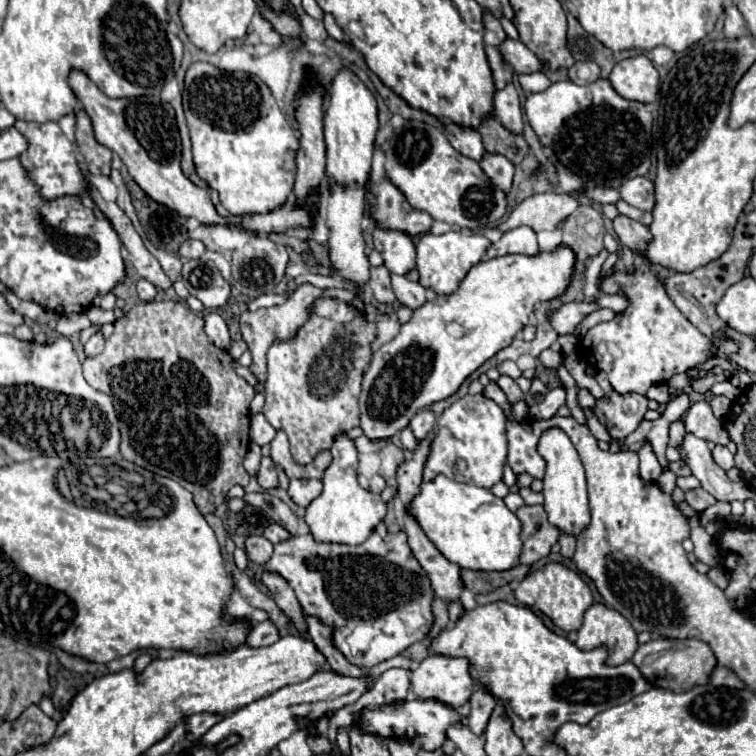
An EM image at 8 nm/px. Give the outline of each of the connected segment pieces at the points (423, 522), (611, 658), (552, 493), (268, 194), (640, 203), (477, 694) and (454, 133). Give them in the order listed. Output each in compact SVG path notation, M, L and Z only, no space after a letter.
M440 475L430 483L422 483L420 493L412 499L410 513L438 551L462 569L508 571L518 565L522 551L520 519L490 489L458 483Z
M592 605L584 613L584 623L578 631L576 647L582 651L604 647L608 651L606 665L618 667L632 661L632 655L638 649L638 641L636 631L620 613L604 605Z
M548 429L548 433L544 433L538 445L538 453L546 459L542 495L544 495L544 509L548 513L548 521L550 525L558 527L560 533L578 537L590 525L590 505L588 505L586 479L584 479L584 467L580 463L580 457L568 435L560 429Z
M194 63L186 71L184 111L192 137L196 173L220 195L220 203L232 215L268 213L288 201L294 187L298 139L266 83L248 73L226 73L210 63Z
M636 177L632 181L626 181L620 187L620 197L638 209L644 211L652 211L656 205L656 197L654 197L654 183L648 181L646 177Z
M474 691L474 695L470 697L470 705L472 705L472 711L470 711L468 727L472 729L472 733L482 735L486 731L490 715L496 707L496 699L486 691Z
M446 125L446 135L448 135L452 147L458 153L462 153L464 157L474 159L476 163L480 163L484 159L486 149L484 149L484 143L482 143L480 133L472 131L472 129L458 127L458 125Z

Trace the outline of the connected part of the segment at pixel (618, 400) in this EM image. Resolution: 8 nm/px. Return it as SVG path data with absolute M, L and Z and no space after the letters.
M598 371L596 381L606 393L606 399L598 401L598 405L594 407L596 417L614 439L626 439L628 433L632 433L642 421L642 415L648 409L648 399L638 393L618 395L612 389L606 373Z

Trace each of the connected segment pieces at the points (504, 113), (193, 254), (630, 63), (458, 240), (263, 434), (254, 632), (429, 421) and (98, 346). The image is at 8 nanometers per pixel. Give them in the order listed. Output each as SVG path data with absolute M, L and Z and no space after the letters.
M508 81L504 89L496 91L494 109L506 129L510 129L514 133L522 133L522 107L520 107L518 91L512 81Z
M194 239L184 241L184 245L180 247L180 255L186 259L200 259L206 251L208 251L206 245L202 241L194 241Z
M644 55L616 63L610 73L610 83L624 99L640 103L652 103L660 89L658 71Z
M482 227L451 229L442 235L435 235L430 231L424 233L416 245L416 269L420 273L420 285L430 287L440 295L454 293L460 281L470 271L470 267L474 267L484 259L488 247L490 247L490 239L486 239Z
M252 413L250 415L249 436L256 445L264 447L264 445L268 445L276 437L276 429L266 421L264 413Z
M264 621L264 623L258 623L250 629L250 633L246 637L246 645L248 647L266 647L266 645L276 643L278 639L280 637L276 633L276 627L270 621Z
M428 409L420 411L420 413L410 421L410 429L412 429L412 433L414 433L414 437L416 437L418 441L422 441L426 435L430 435L432 429L434 429L434 425L436 425L436 417L434 417L434 413L428 411Z
M96 333L86 345L84 345L84 351L86 351L86 355L96 355L96 353L100 353L104 349L104 339L102 339L102 335L100 333Z

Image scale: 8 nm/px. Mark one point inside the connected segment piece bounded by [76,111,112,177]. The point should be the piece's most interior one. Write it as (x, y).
(98, 158)

